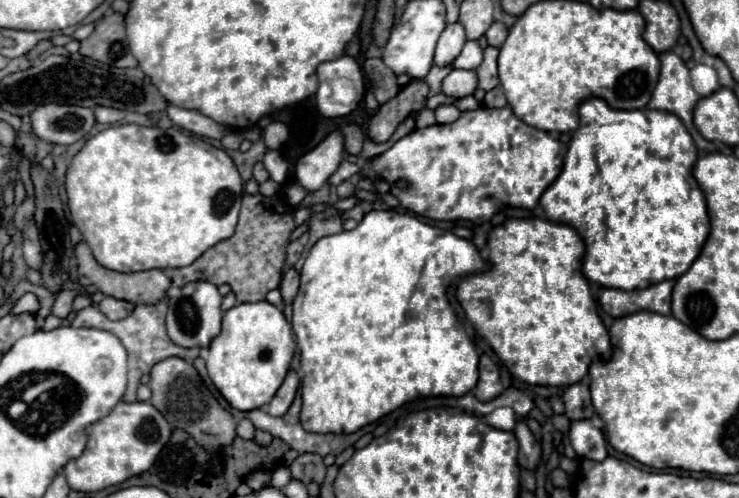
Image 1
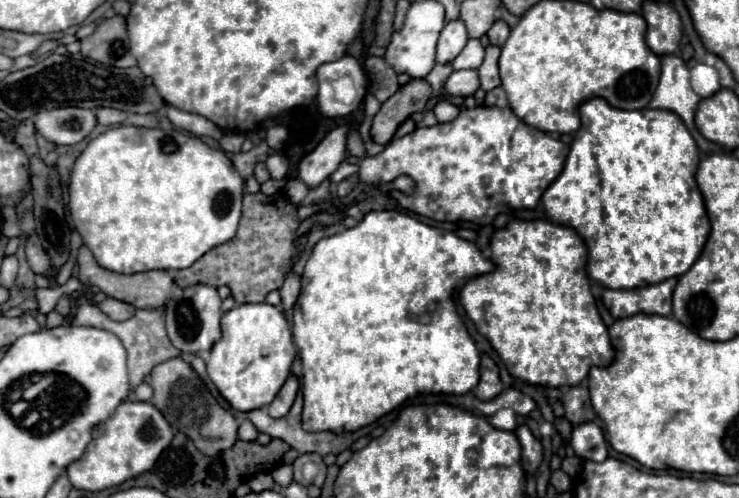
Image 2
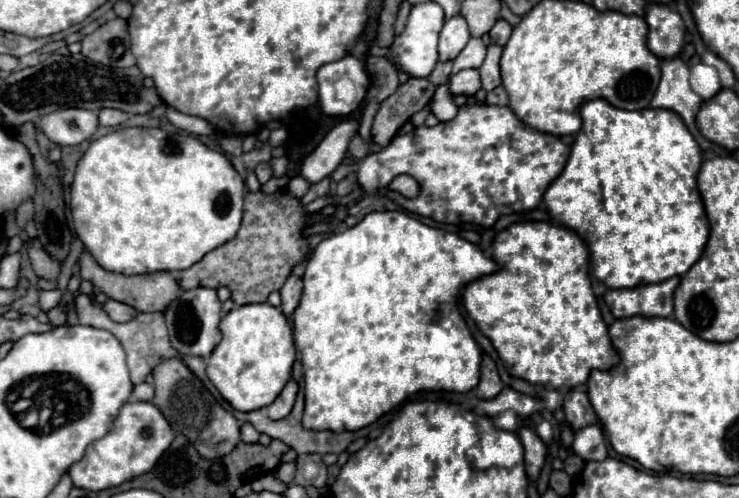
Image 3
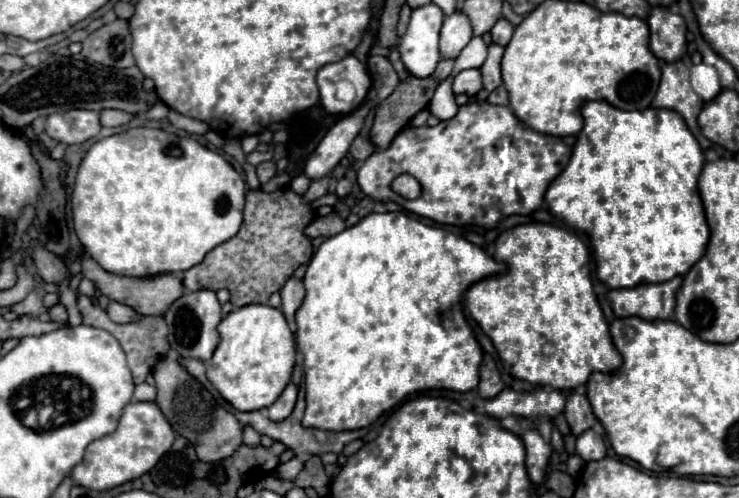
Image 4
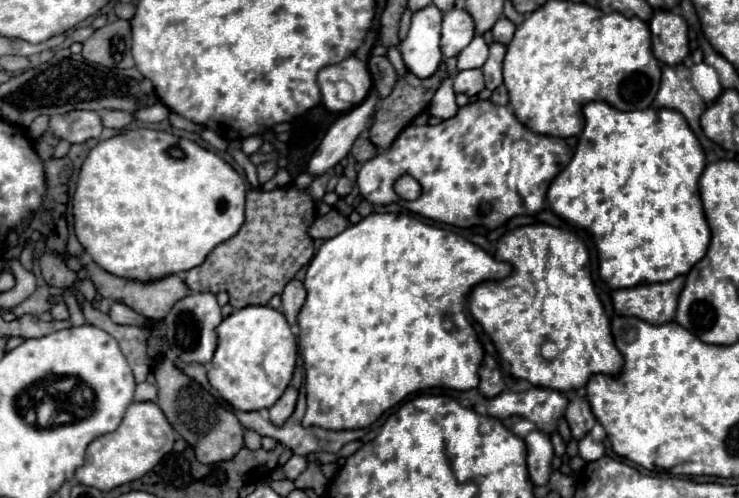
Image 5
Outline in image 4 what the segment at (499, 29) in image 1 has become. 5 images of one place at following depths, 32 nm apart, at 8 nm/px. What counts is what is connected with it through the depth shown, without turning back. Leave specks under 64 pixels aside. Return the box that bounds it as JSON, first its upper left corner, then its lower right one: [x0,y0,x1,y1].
[490,18,514,46]

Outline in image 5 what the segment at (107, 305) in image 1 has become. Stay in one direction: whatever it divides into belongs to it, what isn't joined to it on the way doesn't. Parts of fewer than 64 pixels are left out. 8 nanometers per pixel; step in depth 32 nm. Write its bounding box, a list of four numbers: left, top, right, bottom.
[108,302,146,324]

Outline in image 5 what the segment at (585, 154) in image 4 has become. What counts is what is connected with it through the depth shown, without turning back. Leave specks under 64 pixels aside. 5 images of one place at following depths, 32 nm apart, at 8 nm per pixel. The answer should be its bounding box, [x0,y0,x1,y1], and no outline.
[546,102,710,288]

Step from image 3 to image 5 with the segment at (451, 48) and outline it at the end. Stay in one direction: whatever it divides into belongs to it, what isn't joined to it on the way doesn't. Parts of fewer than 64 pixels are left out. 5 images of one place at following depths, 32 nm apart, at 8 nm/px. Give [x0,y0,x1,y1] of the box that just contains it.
[440,6,474,58]

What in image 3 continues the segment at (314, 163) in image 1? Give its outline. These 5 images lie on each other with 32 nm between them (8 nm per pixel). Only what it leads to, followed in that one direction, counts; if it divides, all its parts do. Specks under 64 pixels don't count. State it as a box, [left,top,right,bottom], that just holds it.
[300,120,358,184]

